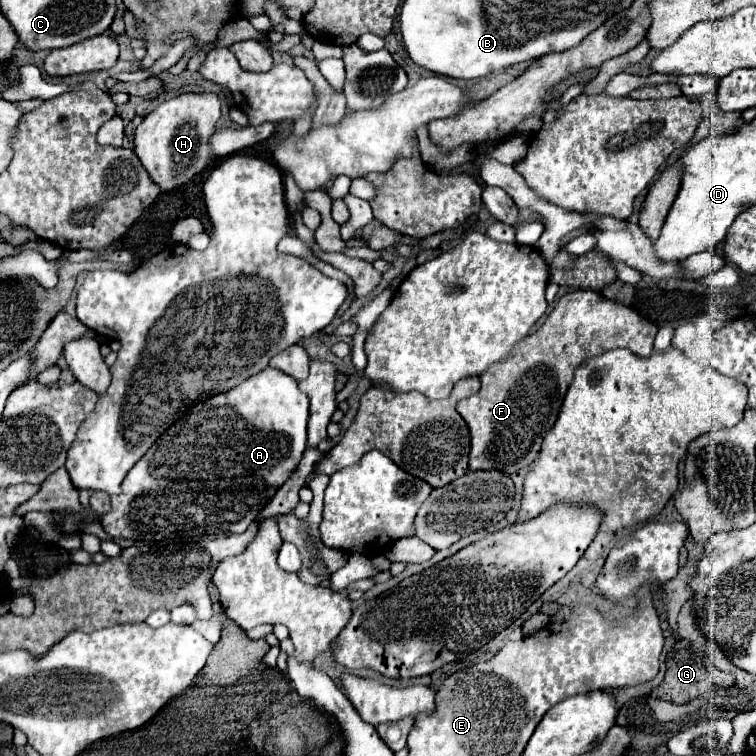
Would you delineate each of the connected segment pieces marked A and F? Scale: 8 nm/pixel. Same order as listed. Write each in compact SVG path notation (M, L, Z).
M266 366L260 374L248 378L248 382L242 382L240 386L236 386L224 394L216 394L208 402L196 404L184 418L180 418L180 422L174 422L168 428L170 432L164 432L158 438L158 442L150 446L148 454L144 454L144 458L140 458L140 462L136 462L136 466L132 466L132 470L128 472L128 476L122 482L122 494L110 498L110 512L98 516L98 522L102 526L114 526L114 538L128 538L134 542L144 540L144 538L146 540L170 540L170 538L204 538L204 536L216 536L216 534L240 534L256 520L258 512L272 500L276 490L296 470L296 466L306 450L306 420L308 420L308 396L298 388L298 382L288 374Z
M574 290L566 296L562 296L558 300L556 308L546 318L544 326L540 330L536 330L534 334L530 334L528 338L524 338L514 348L512 358L506 358L504 362L490 366L490 370L480 376L482 388L474 396L458 402L458 412L466 420L466 424L470 428L470 436L472 436L468 468L472 472L504 470L504 474L514 474L522 468L528 468L534 462L534 458L538 458L544 434L554 426L554 422L558 418L562 400L572 382L574 368L578 364L582 364L588 356L592 358L592 356L604 354L614 348L628 348L638 356L650 356L654 350L652 344L654 344L656 332L658 332L658 328L652 322L638 316L632 308L622 306L614 300L608 300L600 294L596 294L594 290Z

